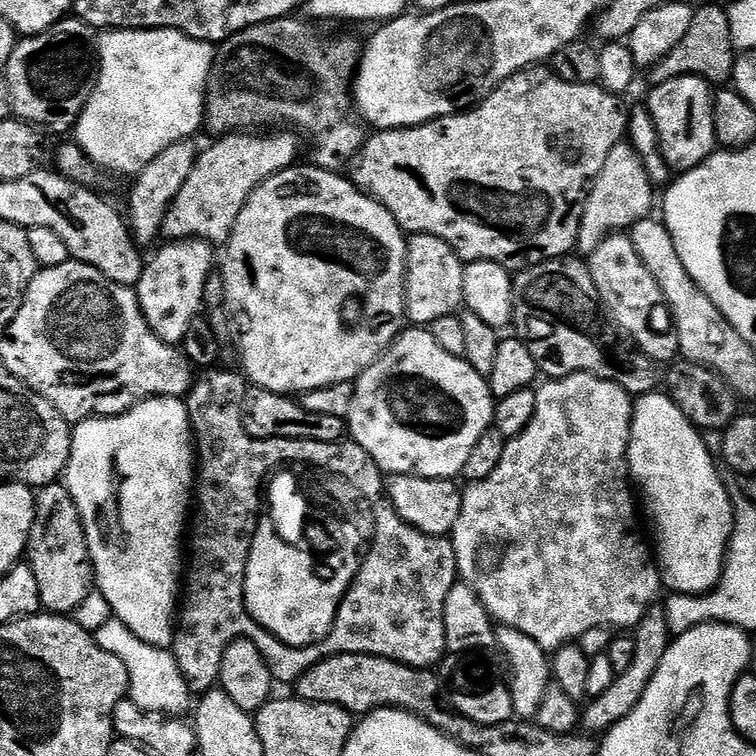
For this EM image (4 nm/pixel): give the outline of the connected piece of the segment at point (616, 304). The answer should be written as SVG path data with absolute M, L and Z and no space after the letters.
M631 235L607 236L587 257L586 263L594 278L594 286L598 286L598 294L612 317L612 323L625 337L633 336L636 339L635 347L639 351L656 354L660 348L660 336L652 329L652 315L656 307L662 304L660 287L658 282L654 282L654 274L646 270L646 262L638 258Z

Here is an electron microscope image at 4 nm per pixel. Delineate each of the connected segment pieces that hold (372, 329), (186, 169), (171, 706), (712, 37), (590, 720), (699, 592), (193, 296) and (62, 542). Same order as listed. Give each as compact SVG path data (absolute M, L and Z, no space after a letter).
M293 166L284 169L277 176L271 176L254 190L246 202L238 222L234 226L224 252L222 275L226 282L226 302L231 323L240 331L240 360L244 363L242 372L255 387L271 392L303 394L338 382L352 382L362 375L385 350L393 344L406 324L404 314L404 271L408 257L408 241L403 228L398 226L394 214L386 210L373 196L361 192L347 175L327 172L324 168Z
M189 138L174 142L174 146L166 146L166 150L162 150L162 154L154 158L154 162L150 162L141 172L136 173L136 185L128 196L126 219L137 244L147 246L155 236L161 235L164 219L174 198L178 198L178 190L186 186L186 178L190 178L190 170L194 170L196 159L200 157L201 149L196 148L196 142L195 139Z
M108 618L100 629L95 629L94 635L102 650L118 656L126 666L130 699L141 711L149 714L165 712L164 716L168 718L184 716L183 712L188 708L190 689L175 656L169 649L155 648L142 642L138 634L131 632L122 621L115 618Z
M708 4L705 8L697 7L692 14L690 30L686 30L686 38L666 54L657 64L647 69L649 85L670 82L670 78L683 76L701 76L713 86L724 86L732 79L732 71L736 65L738 50L730 34L730 18L723 7Z
M663 607L649 608L642 618L642 622L638 622L635 626L632 636L634 659L630 661L629 668L618 672L610 690L591 697L587 701L588 708L586 704L583 709L582 724L589 733L603 734L607 732L615 724L622 722L622 718L626 718L626 714L630 714L630 710L634 710L634 706L638 706L638 702L642 702L642 694L646 694L646 686L650 686L650 678L654 678L654 674L658 674L658 666L662 666L662 658L666 658L666 650L673 639Z
M663 391L648 392L633 403L628 474L631 483L638 489L643 515L645 512L652 523L652 532L656 535L654 560L660 569L663 587L669 593L703 596L715 588L724 572L724 559L728 556L728 544L732 540L735 514L717 465L717 460L707 449L701 429L695 428Z
M174 240L161 243L161 248L147 257L142 278L134 289L146 322L162 338L173 346L183 345L190 322L201 315L204 306L206 278L214 270L213 245L207 240Z
M63 483L47 484L36 492L36 513L26 549L26 563L38 578L40 606L48 614L72 614L94 592L92 555L86 530L74 506L74 498Z

